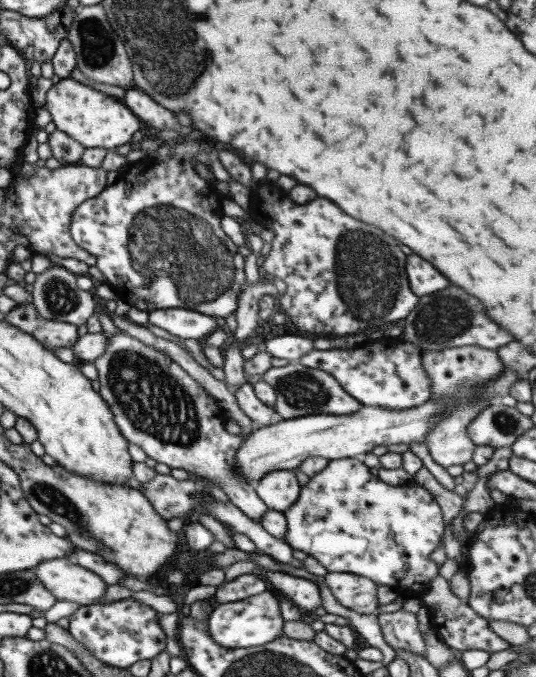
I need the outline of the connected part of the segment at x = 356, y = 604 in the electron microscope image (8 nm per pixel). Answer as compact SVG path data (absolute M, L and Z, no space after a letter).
M338 571L328 572L324 577L327 588L339 605L363 615L373 614L379 608L378 587L370 578Z

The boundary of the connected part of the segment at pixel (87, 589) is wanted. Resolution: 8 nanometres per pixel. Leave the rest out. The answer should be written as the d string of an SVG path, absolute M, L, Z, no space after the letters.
M68 557L42 561L34 571L42 586L58 601L76 602L80 606L98 604L108 587L98 574Z

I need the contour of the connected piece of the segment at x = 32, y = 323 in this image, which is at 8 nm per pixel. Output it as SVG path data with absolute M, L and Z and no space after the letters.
M33 302L18 304L11 311L6 310L3 320L16 326L18 330L30 334L32 338L41 342L42 346L51 351L60 349L60 347L72 348L79 336L76 324L42 318L35 309Z

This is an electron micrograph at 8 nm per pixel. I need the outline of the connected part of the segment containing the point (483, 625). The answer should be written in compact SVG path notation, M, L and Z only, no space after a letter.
M438 574L435 580L429 583L429 588L422 596L424 606L434 609L434 626L439 629L439 635L444 643L451 649L459 651L465 650L485 650L486 652L500 652L506 650L511 645L502 640L498 634L490 628L489 621L476 614L470 605L461 604L460 600L450 590L449 582L442 575Z

